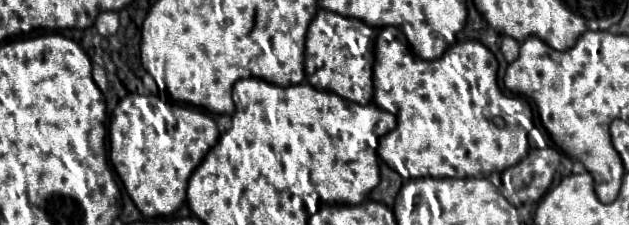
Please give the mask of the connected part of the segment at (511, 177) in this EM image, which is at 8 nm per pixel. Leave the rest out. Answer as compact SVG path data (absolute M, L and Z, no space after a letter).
M533 128L528 132L528 139L530 145L528 155L518 165L506 169L501 175L502 195L516 207L540 201L548 191L548 187L552 185L554 171L560 165L561 155L555 148L548 146L544 131Z

